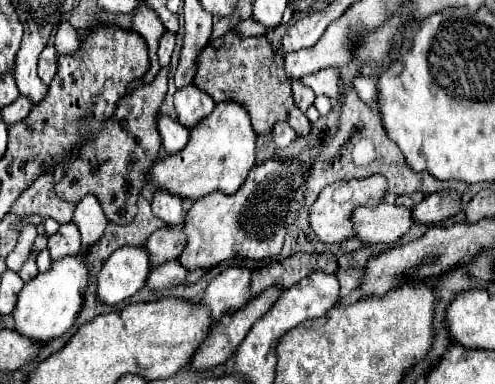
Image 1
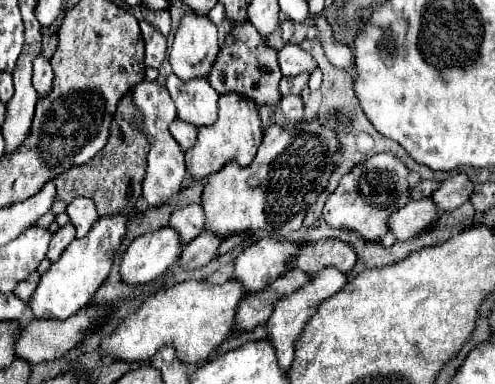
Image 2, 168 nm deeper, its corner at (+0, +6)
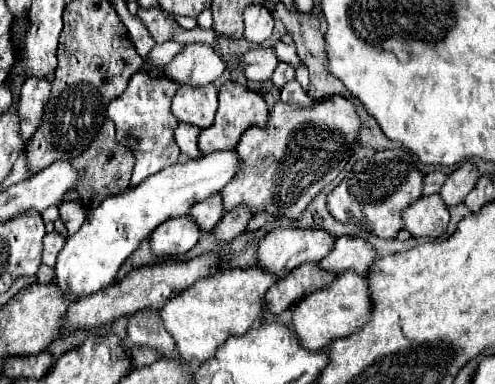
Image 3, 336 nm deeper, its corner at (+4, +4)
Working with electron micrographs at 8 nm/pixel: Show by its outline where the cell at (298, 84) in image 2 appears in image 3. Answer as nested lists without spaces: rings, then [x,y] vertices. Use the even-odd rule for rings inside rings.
[[[279,62],[277,68],[275,68],[275,72],[273,72],[273,84],[275,84],[277,88],[283,88],[283,86],[285,86],[289,80],[293,80],[293,78],[295,78],[293,66],[287,64],[287,62]]]

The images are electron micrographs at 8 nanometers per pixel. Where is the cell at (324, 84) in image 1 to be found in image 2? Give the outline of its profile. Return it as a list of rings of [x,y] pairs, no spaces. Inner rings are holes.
[[[287,44],[279,50],[279,68],[283,76],[299,76],[303,72],[311,74],[317,68],[317,62],[301,46]]]

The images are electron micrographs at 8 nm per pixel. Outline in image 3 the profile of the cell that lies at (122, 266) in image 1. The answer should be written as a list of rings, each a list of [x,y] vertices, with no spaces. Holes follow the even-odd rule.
[[[185,214],[185,216],[169,218],[165,220],[165,224],[159,224],[151,234],[149,242],[153,254],[177,256],[191,250],[197,244],[199,236],[201,236],[201,228],[189,214]]]

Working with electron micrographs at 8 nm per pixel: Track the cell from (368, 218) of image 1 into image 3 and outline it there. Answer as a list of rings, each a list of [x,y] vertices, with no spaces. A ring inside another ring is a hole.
[[[439,194],[423,196],[405,208],[403,222],[413,238],[437,238],[447,230],[449,208]]]

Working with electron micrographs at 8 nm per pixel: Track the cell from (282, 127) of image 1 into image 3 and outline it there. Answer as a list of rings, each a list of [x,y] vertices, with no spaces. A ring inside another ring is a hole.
[[[291,80],[289,84],[285,84],[285,88],[281,90],[281,100],[283,102],[295,102],[301,106],[313,104],[313,98],[301,88],[301,84],[297,80]]]

